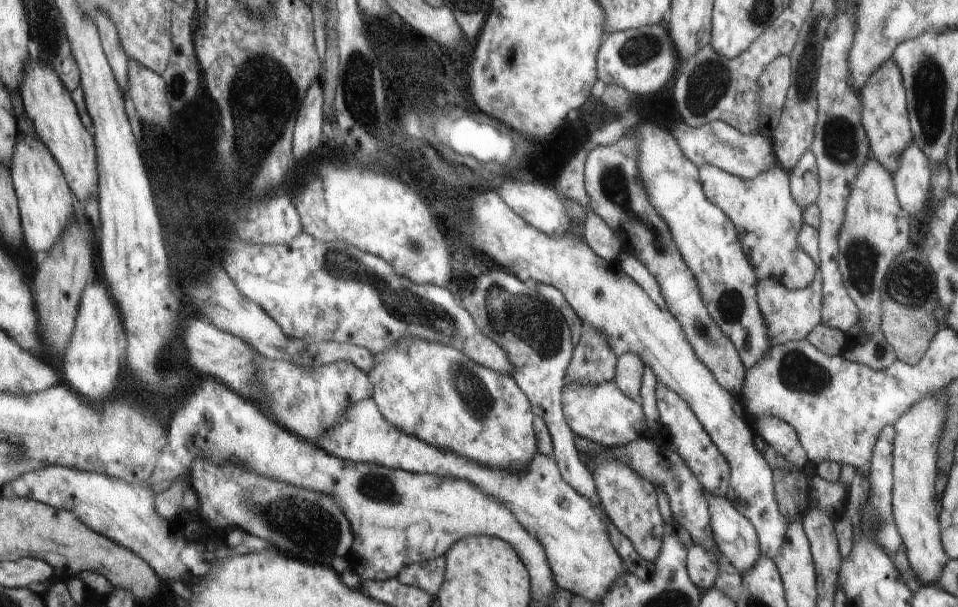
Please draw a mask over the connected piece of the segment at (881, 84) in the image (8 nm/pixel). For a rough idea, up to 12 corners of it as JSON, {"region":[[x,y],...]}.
{"region":[[893,60],[859,90],[871,158],[891,176],[913,144]]}

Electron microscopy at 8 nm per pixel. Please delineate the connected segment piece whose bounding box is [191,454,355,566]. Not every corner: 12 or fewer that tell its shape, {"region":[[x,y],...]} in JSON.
{"region":[[193,460],[209,530],[237,528],[297,560],[353,552],[329,494],[239,462]]}

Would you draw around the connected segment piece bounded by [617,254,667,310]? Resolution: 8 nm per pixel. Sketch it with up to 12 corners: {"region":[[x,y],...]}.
{"region":[[635,256],[617,262],[661,310],[667,304],[655,276]]}

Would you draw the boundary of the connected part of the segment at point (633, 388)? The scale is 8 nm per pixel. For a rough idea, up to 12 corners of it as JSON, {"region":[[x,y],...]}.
{"region":[[625,352],[615,368],[615,386],[641,404],[643,360]]}

